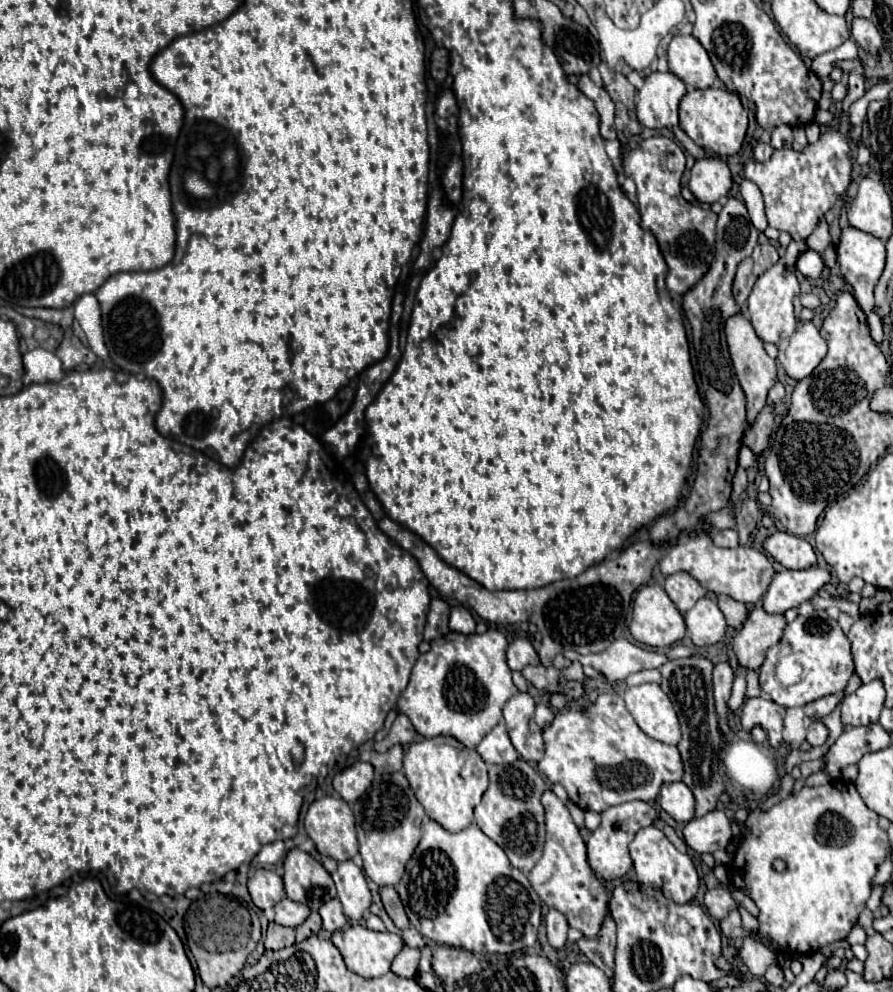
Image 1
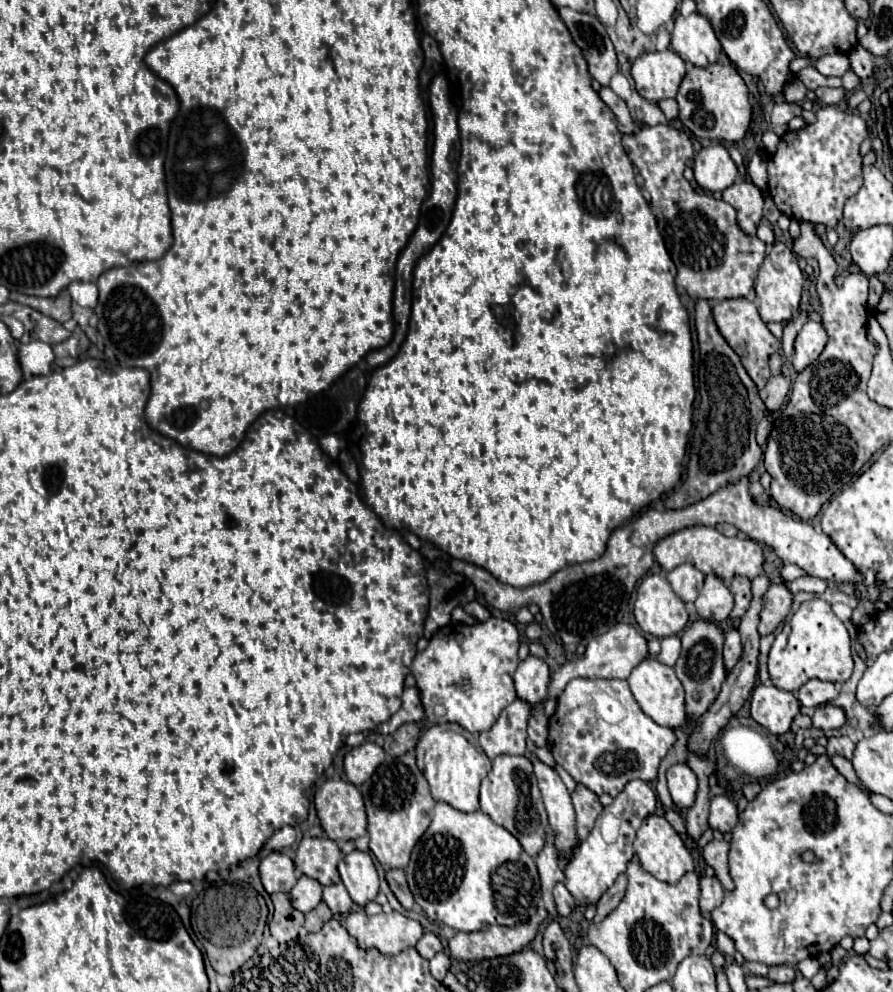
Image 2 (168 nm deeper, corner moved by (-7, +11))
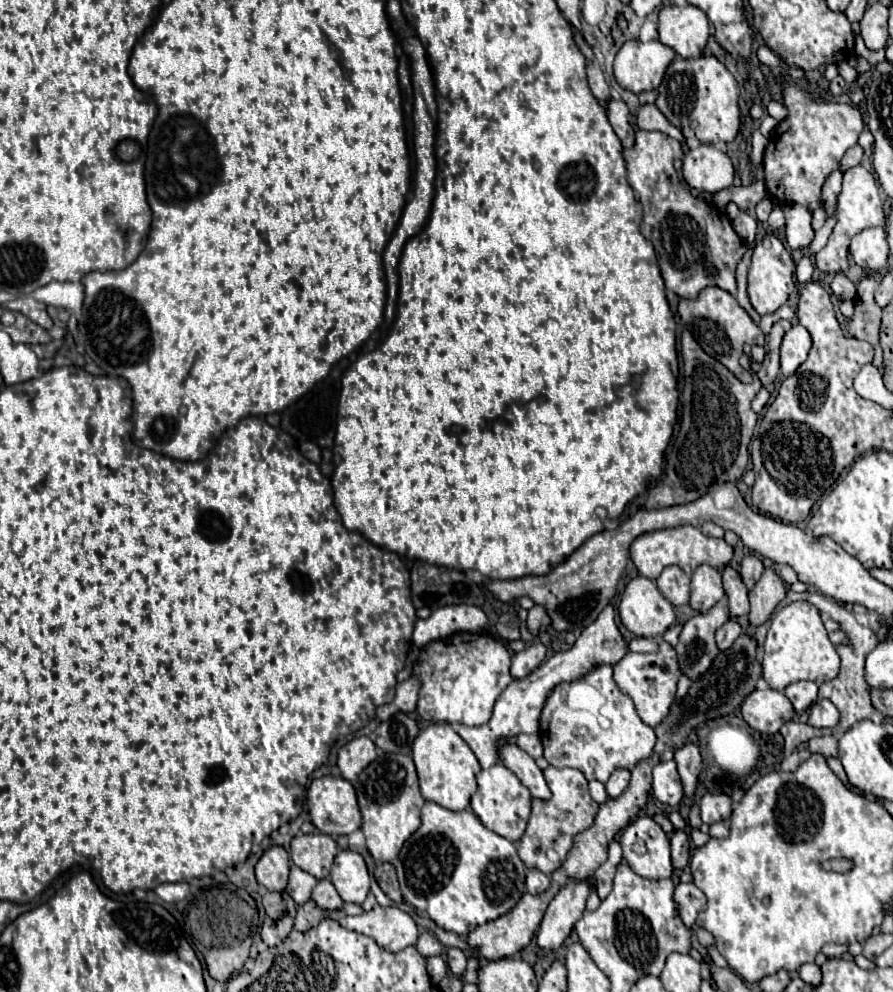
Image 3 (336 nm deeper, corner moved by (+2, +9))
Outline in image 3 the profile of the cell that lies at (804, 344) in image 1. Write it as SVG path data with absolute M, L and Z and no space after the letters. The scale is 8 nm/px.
M793 324L791 330L783 336L781 344L781 372L791 376L805 360L811 350L811 334L801 324Z

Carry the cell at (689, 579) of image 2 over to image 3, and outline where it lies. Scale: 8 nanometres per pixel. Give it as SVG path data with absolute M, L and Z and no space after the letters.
M667 566L661 576L657 578L657 586L661 594L673 604L673 606L683 606L689 602L689 588L691 588L691 578L679 568L679 566Z

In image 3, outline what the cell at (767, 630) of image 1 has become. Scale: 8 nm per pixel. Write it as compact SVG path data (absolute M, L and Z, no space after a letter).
M767 568L763 572L761 580L755 584L755 588L749 592L749 602L751 602L749 622L751 622L751 626L765 624L771 618L777 604L785 598L785 594L787 594L787 588L785 588L783 580L771 568Z

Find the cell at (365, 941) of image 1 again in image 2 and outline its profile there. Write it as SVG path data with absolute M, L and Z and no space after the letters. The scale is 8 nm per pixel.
M394 910L376 916L350 912L344 926L360 942L360 948L378 948L382 954L400 954L404 948L416 946L424 934L420 922Z

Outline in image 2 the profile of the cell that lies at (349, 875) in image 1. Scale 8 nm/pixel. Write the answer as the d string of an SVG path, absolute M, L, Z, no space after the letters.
M354 850L338 864L342 882L358 906L366 906L378 894L378 872L368 852Z

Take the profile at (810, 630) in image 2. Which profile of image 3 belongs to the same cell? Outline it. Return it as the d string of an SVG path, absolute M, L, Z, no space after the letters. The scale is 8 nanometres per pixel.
M805 600L791 602L773 616L763 652L763 678L773 690L779 692L799 680L813 680L821 684L839 674L841 660L821 622L819 610Z

